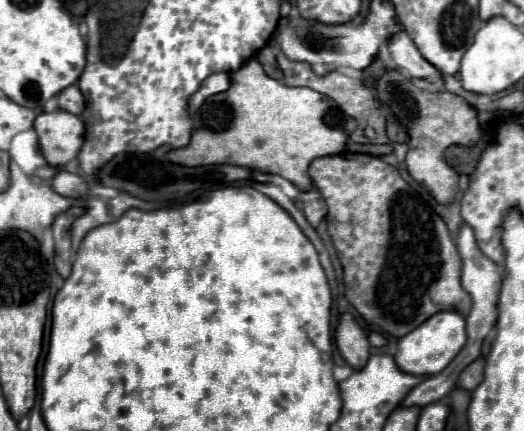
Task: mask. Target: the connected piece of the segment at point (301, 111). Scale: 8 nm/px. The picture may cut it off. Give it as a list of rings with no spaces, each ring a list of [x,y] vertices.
[[[251,59],[239,71],[231,73],[231,85],[227,91],[211,95],[195,113],[193,113],[193,135],[187,147],[173,149],[167,153],[171,163],[179,163],[185,167],[199,165],[215,165],[229,163],[247,169],[255,169],[261,173],[281,175],[291,181],[297,189],[309,191],[313,187],[307,167],[317,157],[339,155],[345,151],[347,137],[357,129],[357,121],[345,115],[335,101],[329,97],[309,89],[309,87],[287,87],[275,79],[271,79],[263,67]]]

